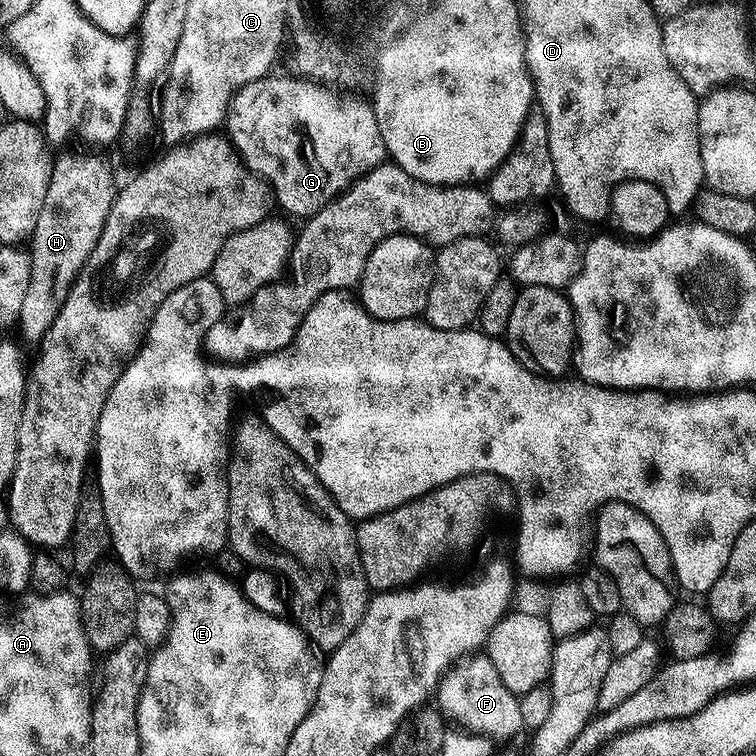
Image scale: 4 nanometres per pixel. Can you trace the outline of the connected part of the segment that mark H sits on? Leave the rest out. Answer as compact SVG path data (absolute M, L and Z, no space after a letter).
M56 156L46 202L30 237L30 286L18 321L18 329L28 340L43 341L62 310L82 266L90 258L108 221L118 195L112 168L100 156Z

